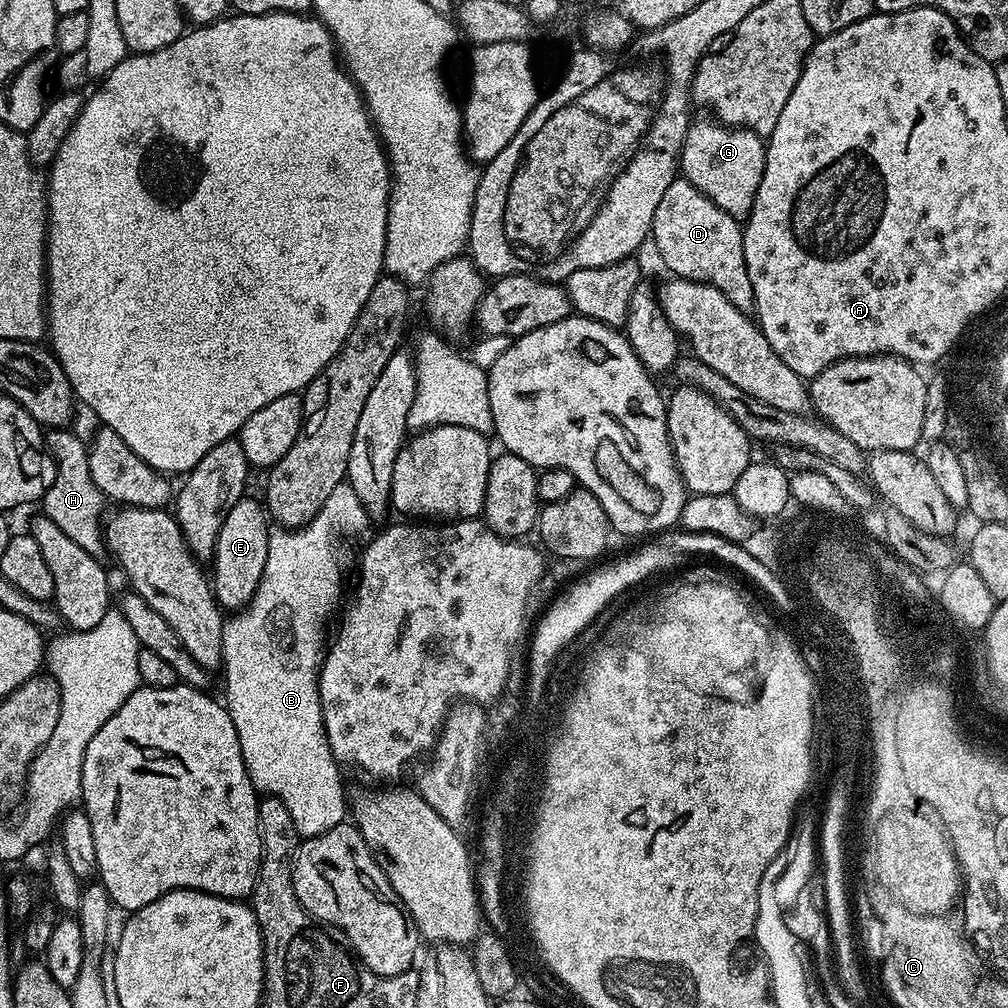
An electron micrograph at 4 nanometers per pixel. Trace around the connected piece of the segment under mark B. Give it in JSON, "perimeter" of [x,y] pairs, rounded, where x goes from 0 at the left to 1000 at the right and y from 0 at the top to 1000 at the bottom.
{"perimeter":[[[344,478],[331,482],[331,486],[327,490],[327,494],[323,494],[323,498],[319,502],[319,506],[315,506],[313,513],[309,516],[307,520],[302,521],[301,524],[280,524],[277,522],[271,523],[266,530],[266,549],[264,550],[264,565],[260,565],[260,573],[256,577],[256,585],[252,585],[252,589],[248,593],[248,597],[237,605],[231,606],[229,610],[223,614],[222,624],[220,625],[220,649],[222,650],[222,658],[220,660],[220,668],[222,667],[222,690],[224,695],[224,701],[228,712],[232,716],[232,724],[236,724],[236,736],[238,737],[238,743],[240,744],[240,756],[244,760],[244,768],[248,772],[248,776],[254,781],[255,787],[262,790],[274,790],[277,794],[284,799],[284,804],[288,804],[288,812],[292,812],[292,819],[299,830],[305,831],[309,829],[318,828],[320,825],[327,823],[331,819],[335,819],[337,816],[343,813],[343,790],[341,794],[341,774],[337,771],[339,766],[338,759],[333,757],[331,748],[327,744],[327,736],[325,735],[325,729],[321,723],[321,713],[319,712],[319,696],[317,695],[317,660],[319,658],[319,648],[323,643],[323,635],[321,639],[321,622],[325,619],[325,610],[333,603],[333,598],[337,595],[337,556],[333,553],[333,539],[337,536],[337,528],[357,528],[361,523],[367,520],[367,515],[364,507],[360,504],[359,498],[355,496],[355,490],[351,490],[351,486],[344,480]]]}

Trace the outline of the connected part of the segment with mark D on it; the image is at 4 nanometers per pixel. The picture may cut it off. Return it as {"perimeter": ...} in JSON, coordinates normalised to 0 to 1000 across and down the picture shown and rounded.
{"perimeter":[[[672,177],[665,181],[665,185],[661,185],[661,192],[657,192],[653,208],[649,208],[645,238],[646,241],[651,241],[651,250],[655,253],[655,258],[667,269],[665,271],[668,275],[703,282],[714,288],[732,308],[741,312],[749,307],[748,284],[744,284],[744,272],[740,268],[738,227],[735,219],[720,212],[720,208],[708,204],[706,197],[696,192],[696,188],[689,187],[684,179]]]}

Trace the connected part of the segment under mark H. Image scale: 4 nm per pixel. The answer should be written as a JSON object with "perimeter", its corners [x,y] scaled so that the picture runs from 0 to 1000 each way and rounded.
{"perimeter":[[[53,425],[46,433],[46,447],[54,461],[54,471],[40,500],[43,502],[43,511],[57,519],[86,549],[98,553],[105,542],[101,525],[105,494],[97,486],[97,482],[93,482],[93,474],[89,474],[87,440],[67,425]]]}

